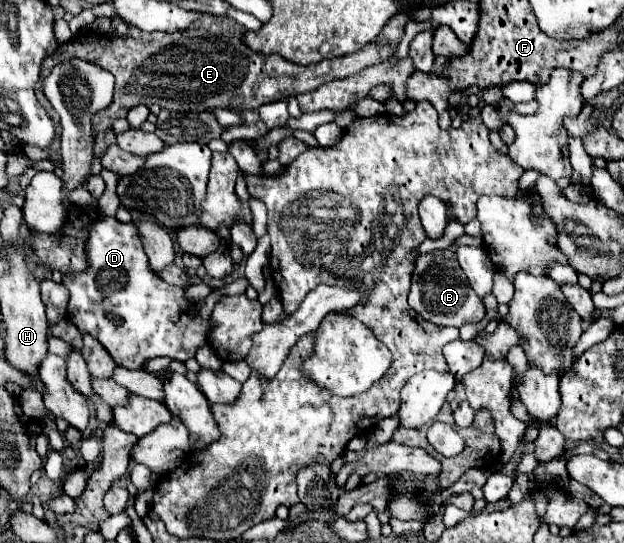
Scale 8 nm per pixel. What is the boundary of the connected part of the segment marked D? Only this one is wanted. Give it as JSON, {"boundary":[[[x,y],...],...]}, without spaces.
{"boundary":[[[102,217],[90,227],[90,237],[86,245],[88,271],[74,277],[74,273],[64,275],[62,285],[70,291],[68,319],[78,327],[82,335],[92,335],[100,345],[112,355],[116,365],[126,369],[144,369],[146,361],[152,357],[172,357],[186,361],[196,355],[196,351],[206,343],[206,333],[210,331],[210,319],[202,321],[194,303],[186,299],[186,289],[174,289],[162,281],[148,265],[148,257],[142,249],[138,231],[132,223],[120,223],[116,217]]]}

